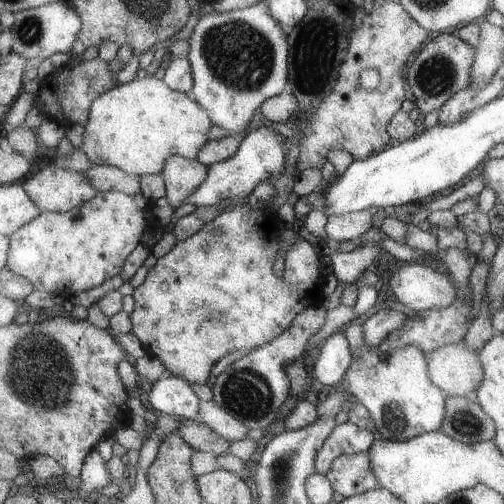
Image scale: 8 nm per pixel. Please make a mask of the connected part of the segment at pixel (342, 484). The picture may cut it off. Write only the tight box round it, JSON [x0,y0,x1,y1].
[327,450,383,498]

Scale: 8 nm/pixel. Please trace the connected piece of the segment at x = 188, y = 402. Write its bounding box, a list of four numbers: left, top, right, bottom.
[149,376,201,420]

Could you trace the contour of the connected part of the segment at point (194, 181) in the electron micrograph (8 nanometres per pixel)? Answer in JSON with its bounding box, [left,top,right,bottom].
[161,156,209,208]

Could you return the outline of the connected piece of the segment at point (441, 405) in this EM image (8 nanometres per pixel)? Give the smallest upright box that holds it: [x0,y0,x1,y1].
[339,322,447,442]

